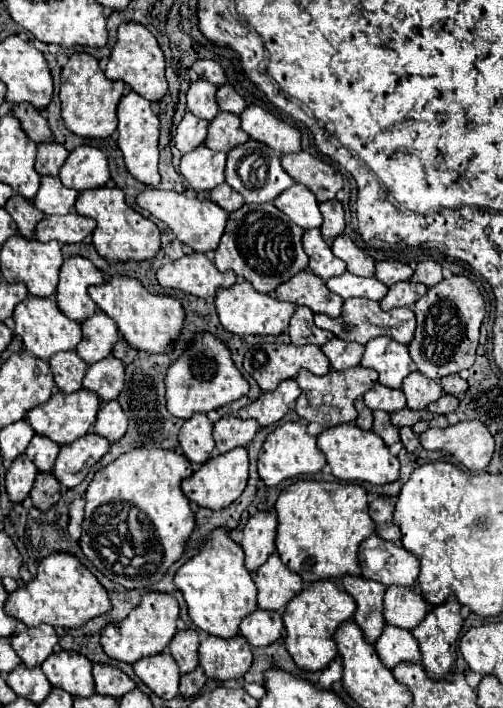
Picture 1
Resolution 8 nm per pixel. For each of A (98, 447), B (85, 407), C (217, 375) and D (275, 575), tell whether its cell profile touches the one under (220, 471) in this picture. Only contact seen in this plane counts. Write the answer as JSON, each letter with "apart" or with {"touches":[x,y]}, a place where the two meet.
{"A":"apart","B":"apart","C":"apart","D":"apart"}

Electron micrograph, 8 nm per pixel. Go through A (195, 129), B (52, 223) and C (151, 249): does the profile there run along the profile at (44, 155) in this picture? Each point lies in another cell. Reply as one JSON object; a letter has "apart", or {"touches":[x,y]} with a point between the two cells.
{"A":"apart","B":"apart","C":"apart"}

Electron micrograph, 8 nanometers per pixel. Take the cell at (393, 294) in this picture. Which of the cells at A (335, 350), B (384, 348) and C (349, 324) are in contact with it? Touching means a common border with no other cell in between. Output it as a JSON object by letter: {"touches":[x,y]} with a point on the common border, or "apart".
{"A":"apart","B":"apart","C":{"touches":[393,308]}}

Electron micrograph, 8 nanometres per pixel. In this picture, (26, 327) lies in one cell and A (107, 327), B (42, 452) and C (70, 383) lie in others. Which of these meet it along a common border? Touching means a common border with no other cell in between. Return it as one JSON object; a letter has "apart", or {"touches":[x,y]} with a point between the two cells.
{"A":{"touches":[81,336]},"B":"apart","C":{"touches":[60,351]}}

